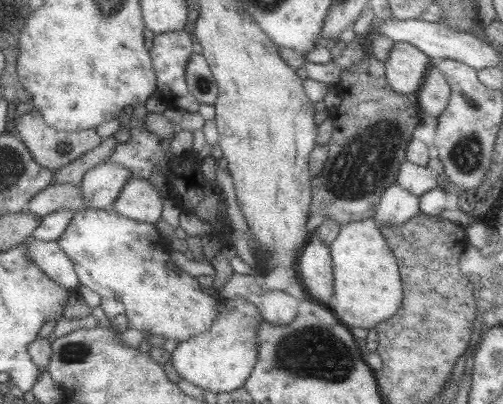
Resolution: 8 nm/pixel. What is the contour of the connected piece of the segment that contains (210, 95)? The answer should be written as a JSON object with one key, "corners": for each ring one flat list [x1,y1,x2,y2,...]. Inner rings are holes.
{"corners":[[193,53,186,66,186,81,189,91,202,104,215,104,219,90,210,66,202,54]]}

